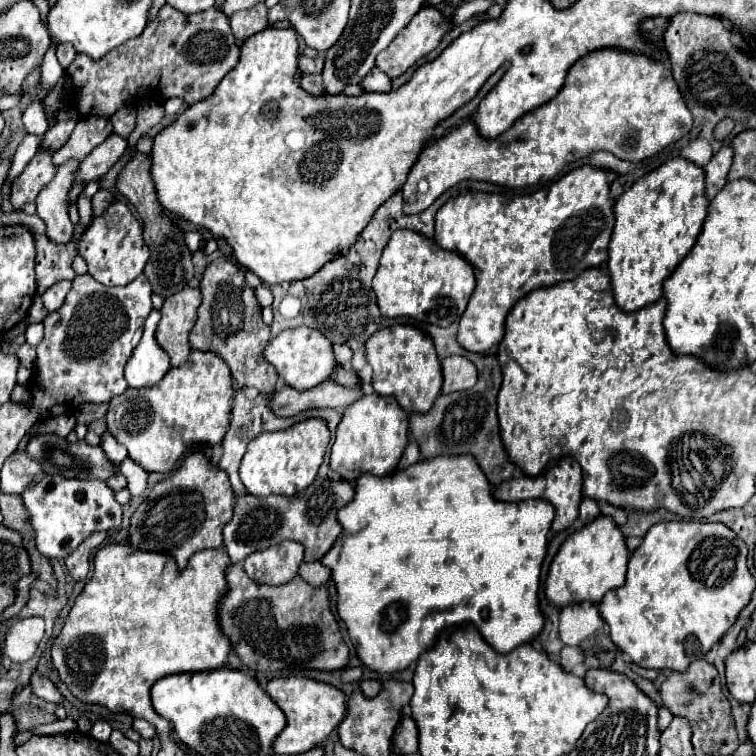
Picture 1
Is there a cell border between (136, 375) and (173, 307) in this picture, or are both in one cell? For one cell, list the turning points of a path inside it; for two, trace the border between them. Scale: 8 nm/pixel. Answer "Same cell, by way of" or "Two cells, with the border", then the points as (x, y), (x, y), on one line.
Two cells, with the border (160, 310), (162, 318), (160, 318), (160, 323), (156, 330), (156, 338), (158, 344), (168, 353), (173, 367)

